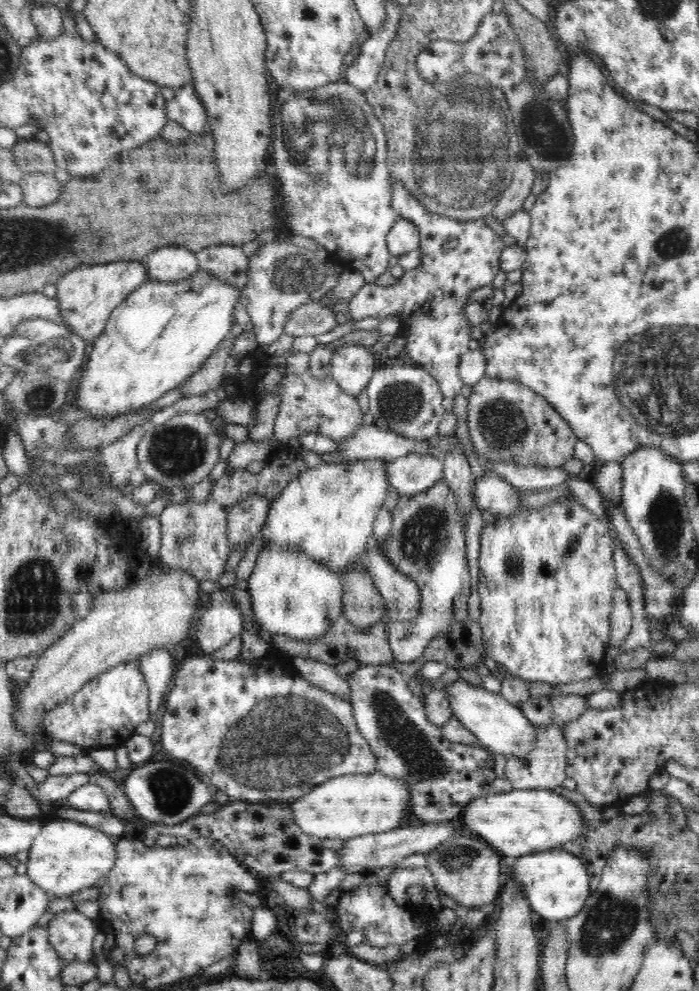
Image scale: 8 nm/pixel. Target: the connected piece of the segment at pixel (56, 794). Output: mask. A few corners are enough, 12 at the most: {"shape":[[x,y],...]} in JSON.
{"shape":[[91,774],[46,775],[28,789],[37,804],[48,806],[91,782]]}

